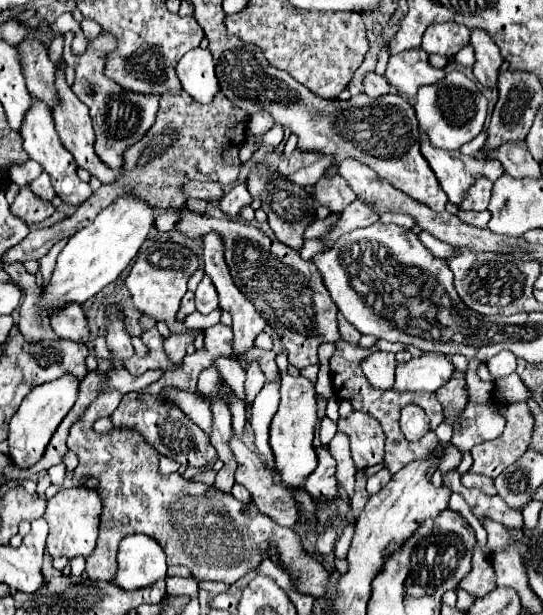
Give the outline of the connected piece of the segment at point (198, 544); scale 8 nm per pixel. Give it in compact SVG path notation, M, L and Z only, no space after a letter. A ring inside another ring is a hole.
M93 402L83 418L71 426L67 438L69 450L79 456L75 478L97 478L97 492L103 502L97 546L87 556L85 572L89 578L111 580L117 570L115 556L119 542L129 534L147 534L163 546L169 566L187 566L197 582L233 584L259 568L263 554L269 554L269 546L275 546L279 562L283 562L283 570L293 578L297 592L315 598L325 596L331 574L303 550L299 536L291 528L277 526L271 518L255 510L255 504L243 504L213 486L185 480L179 474L159 474L159 454L137 430L119 426L109 434L97 434L91 428L95 416Z

